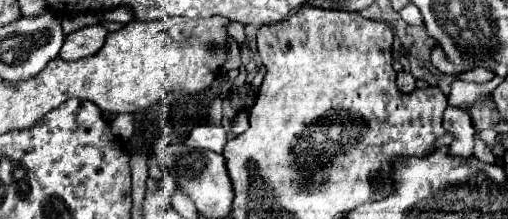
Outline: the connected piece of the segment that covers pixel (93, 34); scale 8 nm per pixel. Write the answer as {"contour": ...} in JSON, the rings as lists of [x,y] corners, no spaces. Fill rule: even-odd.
{"contour":[[[103,24],[85,26],[65,38],[65,44],[63,44],[59,56],[63,60],[79,60],[79,58],[93,56],[105,44],[105,36],[107,36],[107,28]]]}

